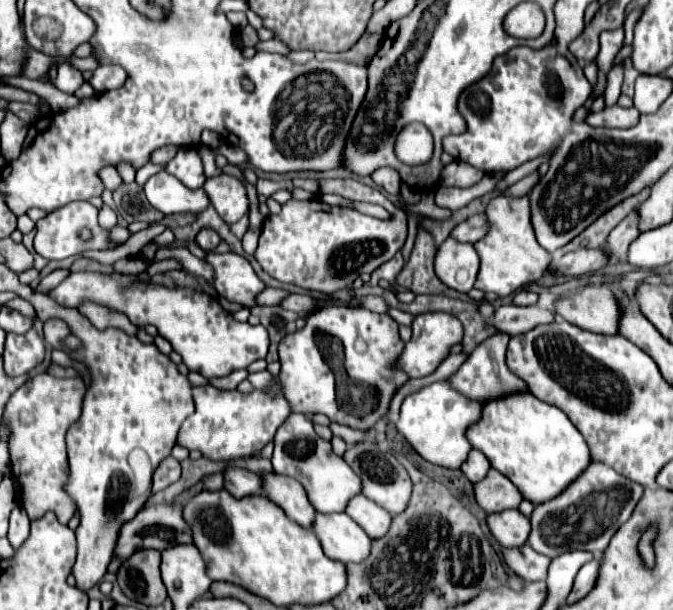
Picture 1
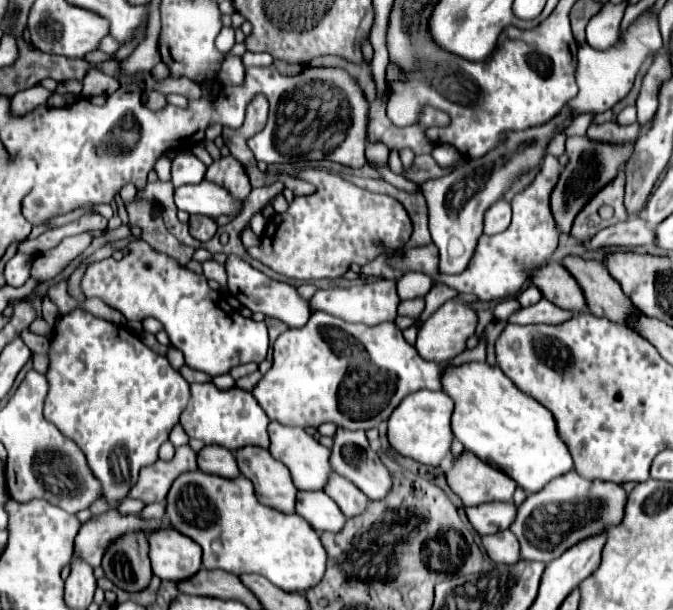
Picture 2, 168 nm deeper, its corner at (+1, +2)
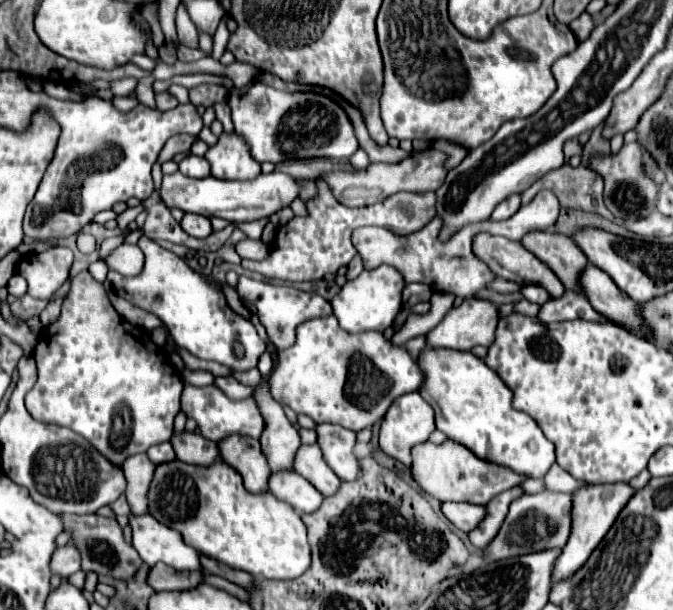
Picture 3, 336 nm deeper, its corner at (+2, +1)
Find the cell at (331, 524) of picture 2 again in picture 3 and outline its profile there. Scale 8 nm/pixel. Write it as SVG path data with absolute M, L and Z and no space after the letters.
M294 470L272 472L268 490L278 500L288 502L296 512L314 512L322 502L322 494Z

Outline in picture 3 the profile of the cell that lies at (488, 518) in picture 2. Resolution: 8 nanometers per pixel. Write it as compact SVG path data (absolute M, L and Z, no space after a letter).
M442 502L444 516L462 532L470 532L482 520L484 506L470 506L466 502Z

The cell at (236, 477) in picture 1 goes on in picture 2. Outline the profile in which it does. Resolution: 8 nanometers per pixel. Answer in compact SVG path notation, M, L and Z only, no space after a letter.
M217 445L203 447L203 451L197 455L197 463L203 473L219 475L225 479L237 479L241 475L233 453L229 449L217 447Z

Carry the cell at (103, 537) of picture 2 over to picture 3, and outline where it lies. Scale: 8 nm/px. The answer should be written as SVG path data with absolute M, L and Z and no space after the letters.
M66 544L58 550L54 550L52 558L50 558L50 572L58 574L60 578L68 578L70 574L80 570L80 558L78 558L78 550L74 550L74 546Z

